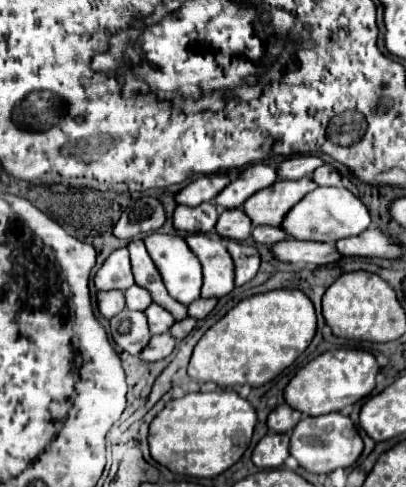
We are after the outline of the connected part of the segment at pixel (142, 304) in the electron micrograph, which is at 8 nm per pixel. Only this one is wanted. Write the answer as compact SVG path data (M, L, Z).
M133 285L125 291L125 307L131 311L145 311L151 305L151 295L147 293L147 289Z

